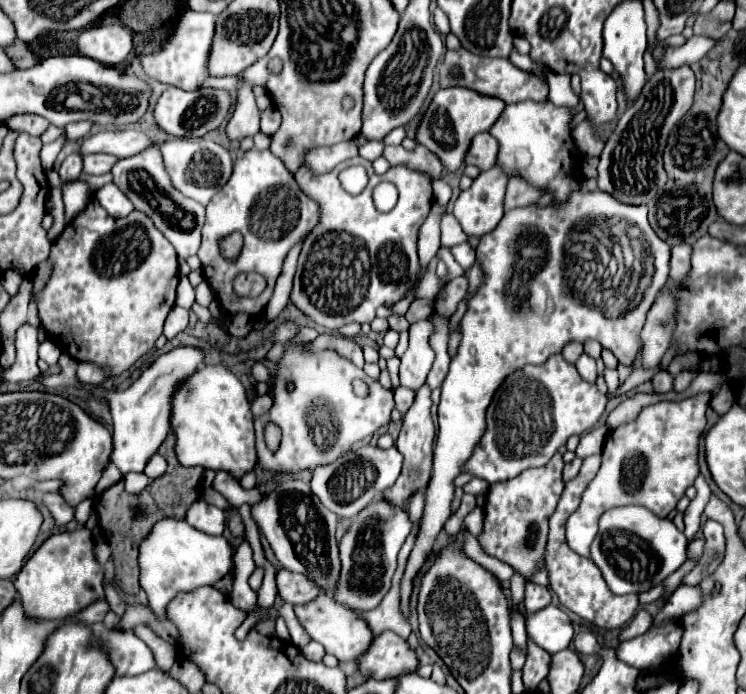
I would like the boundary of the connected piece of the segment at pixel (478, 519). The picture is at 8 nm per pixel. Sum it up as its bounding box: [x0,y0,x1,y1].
[464,508,484,538]

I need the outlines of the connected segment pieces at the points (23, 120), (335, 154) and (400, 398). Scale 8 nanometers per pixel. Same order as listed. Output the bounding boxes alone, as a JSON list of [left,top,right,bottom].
[[6,116,48,136],[304,140,358,174],[394,386,416,414]]

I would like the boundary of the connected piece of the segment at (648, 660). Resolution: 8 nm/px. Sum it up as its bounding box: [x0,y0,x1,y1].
[618,624,682,670]

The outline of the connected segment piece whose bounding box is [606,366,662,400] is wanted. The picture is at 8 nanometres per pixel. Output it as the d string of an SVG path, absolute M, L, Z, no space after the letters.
M656 366L656 368L636 368L636 370L632 370L632 374L626 378L626 382L624 382L624 384L620 384L616 392L608 392L608 394L606 394L606 398L608 398L608 400L612 400L612 398L616 398L616 396L620 396L620 394L630 392L630 390L632 390L632 388L636 388L638 384L648 382L648 380L650 380L656 372L660 372L660 370L662 370L660 366Z

